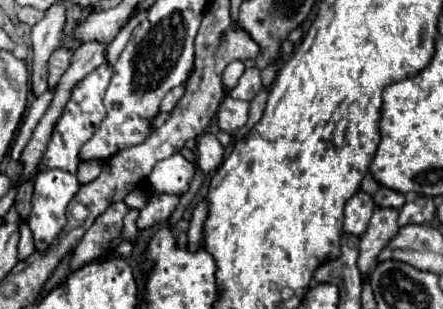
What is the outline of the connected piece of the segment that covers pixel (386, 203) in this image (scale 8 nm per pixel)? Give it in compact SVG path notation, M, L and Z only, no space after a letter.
M379 187L377 193L373 195L373 201L379 207L395 207L395 209L401 209L401 205L405 203L405 197L399 191L393 191L393 189L387 189L387 187Z

